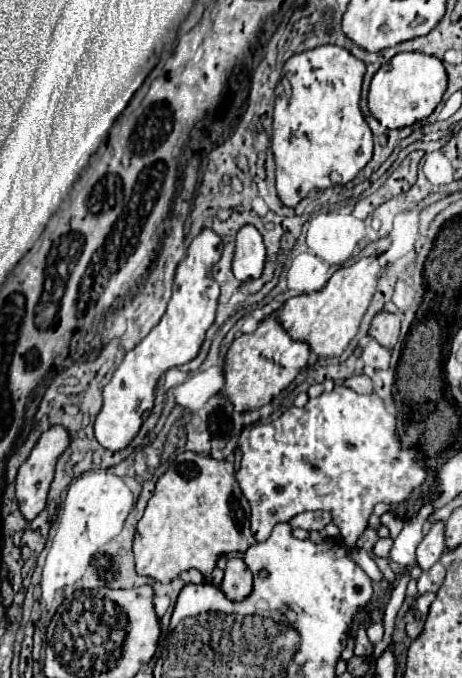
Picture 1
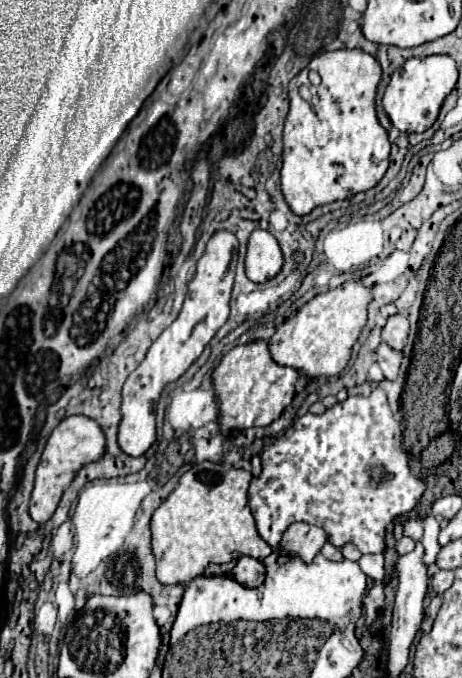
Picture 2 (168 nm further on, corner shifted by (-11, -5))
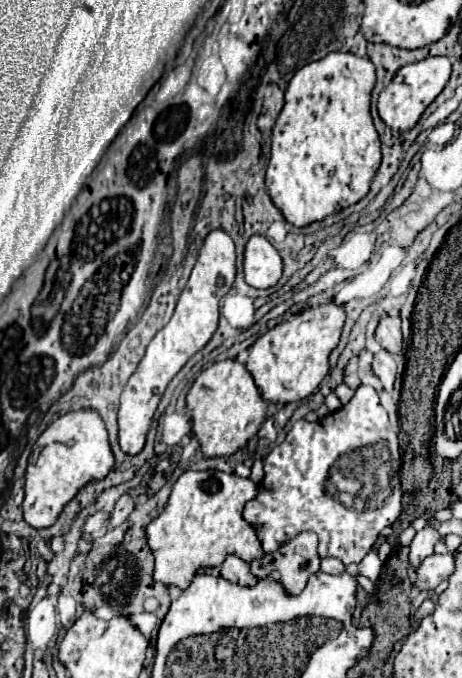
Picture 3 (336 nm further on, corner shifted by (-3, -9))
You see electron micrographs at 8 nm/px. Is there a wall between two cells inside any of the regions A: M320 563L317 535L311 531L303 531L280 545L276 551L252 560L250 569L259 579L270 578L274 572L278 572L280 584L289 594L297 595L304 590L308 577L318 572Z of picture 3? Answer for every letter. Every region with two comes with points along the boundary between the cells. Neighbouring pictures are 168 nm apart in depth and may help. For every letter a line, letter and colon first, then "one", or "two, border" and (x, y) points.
A: one

